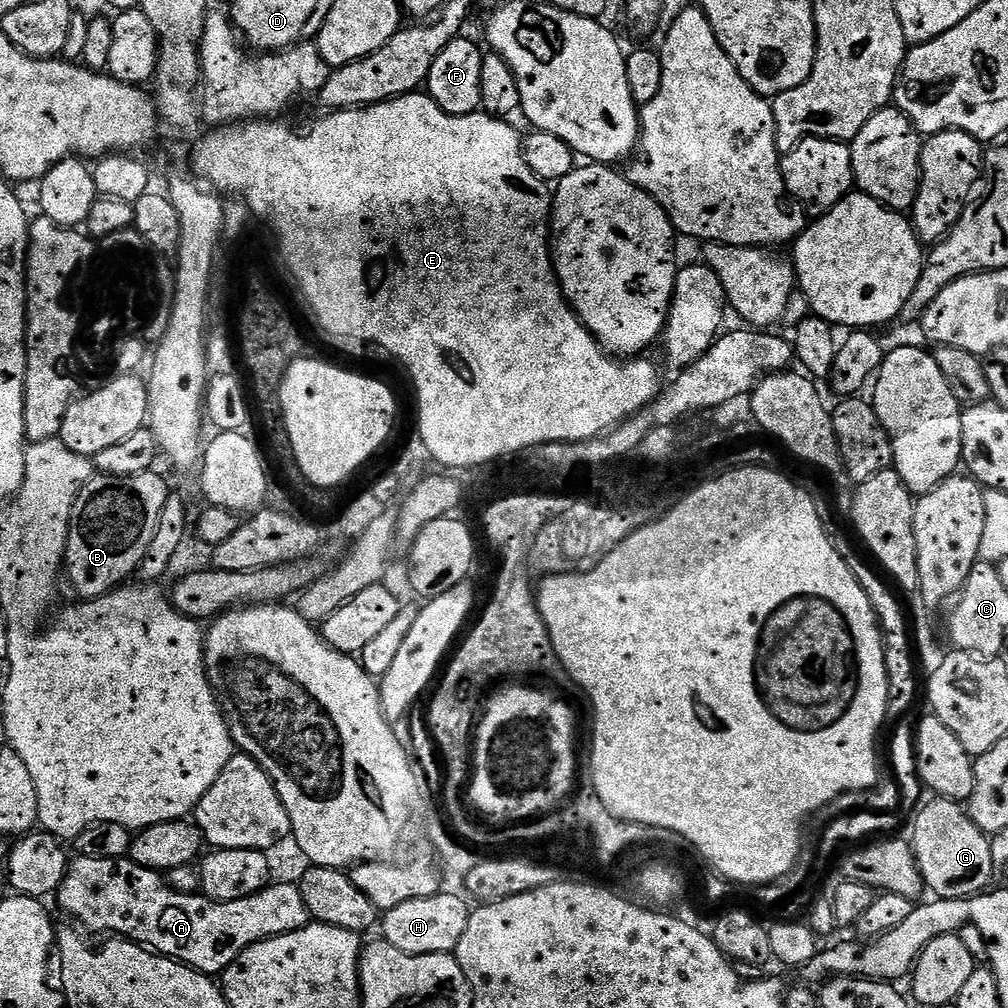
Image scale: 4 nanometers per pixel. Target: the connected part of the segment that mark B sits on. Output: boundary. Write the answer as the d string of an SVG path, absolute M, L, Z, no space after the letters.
M149 470L142 474L129 476L93 475L87 480L78 494L72 507L72 521L68 527L68 549L64 555L64 568L72 588L81 592L81 597L95 598L111 592L123 585L128 575L135 573L140 567L142 558L148 552L150 538L154 538L154 530L158 530L158 518L162 514L162 506L166 506L166 498L170 485L156 473Z

